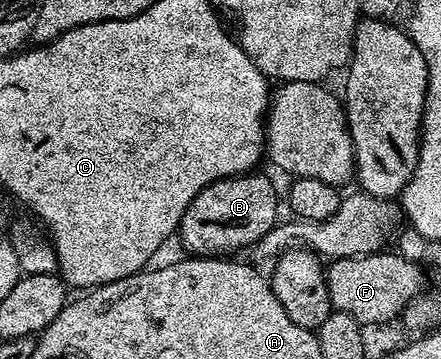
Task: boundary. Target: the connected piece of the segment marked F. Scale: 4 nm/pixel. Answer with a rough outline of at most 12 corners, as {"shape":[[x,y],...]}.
{"shape":[[398,252],[337,258],[332,307],[367,328],[425,290]]}

